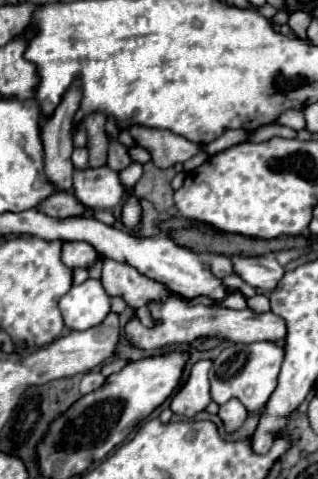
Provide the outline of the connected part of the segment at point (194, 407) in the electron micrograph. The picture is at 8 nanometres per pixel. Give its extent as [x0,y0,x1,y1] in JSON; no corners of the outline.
[170,361,212,419]

